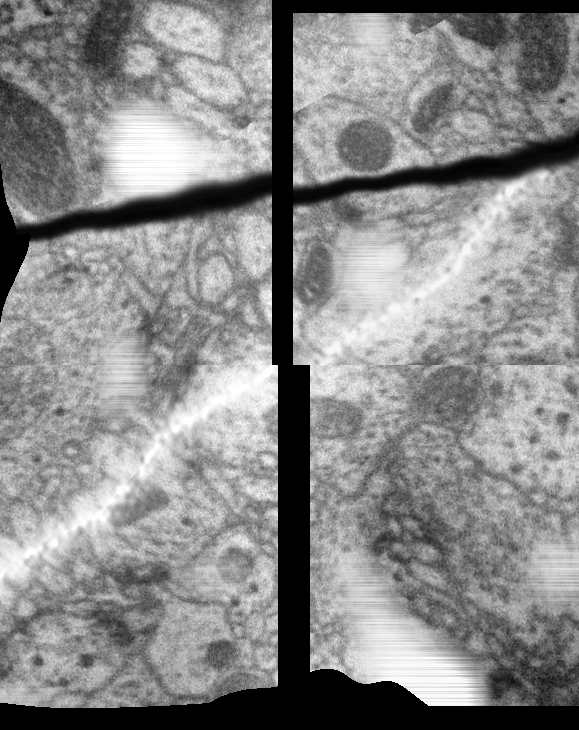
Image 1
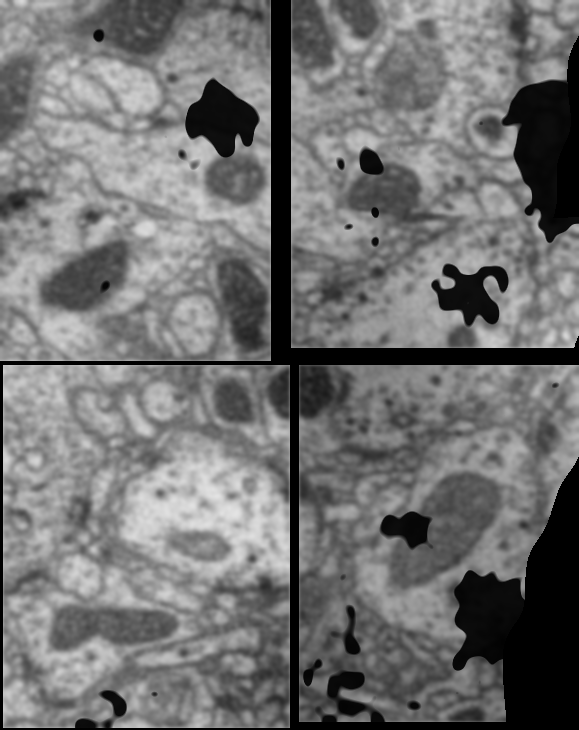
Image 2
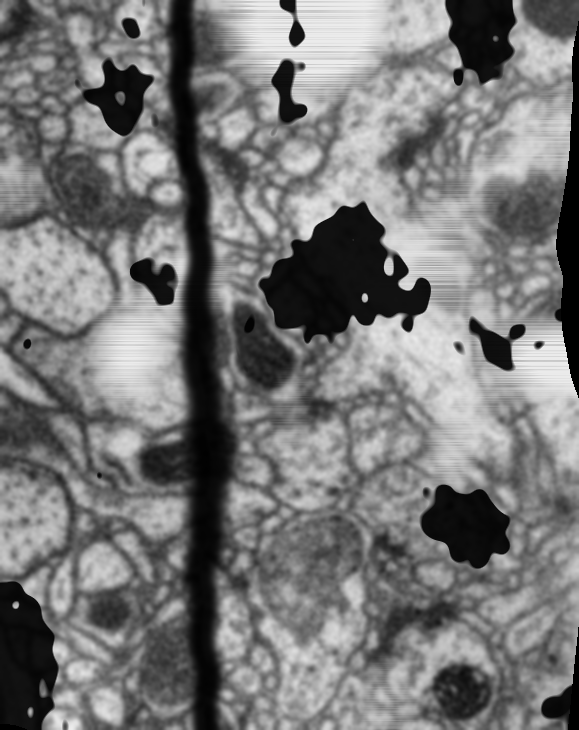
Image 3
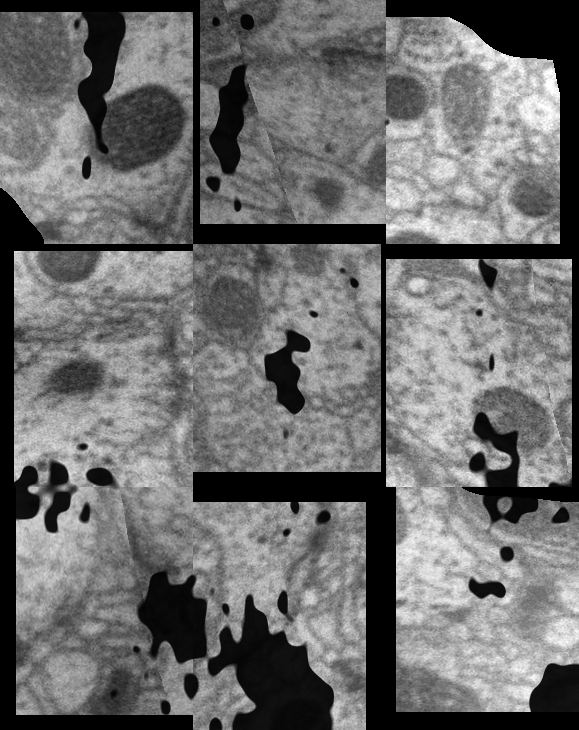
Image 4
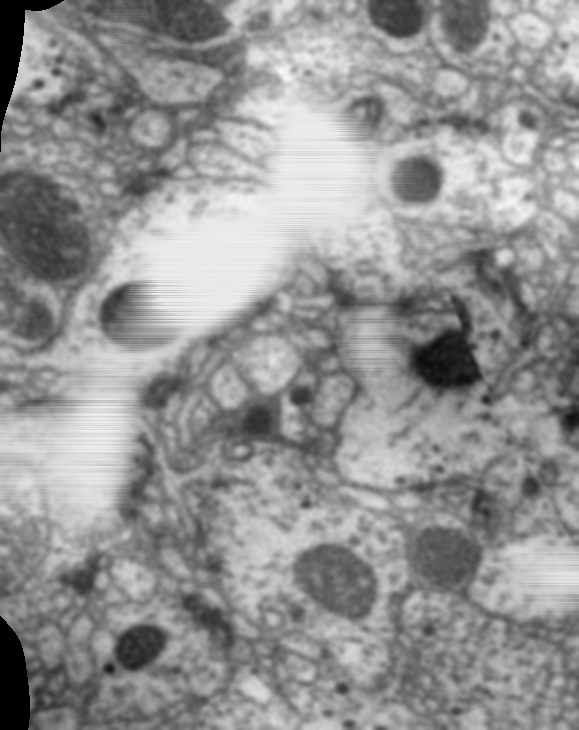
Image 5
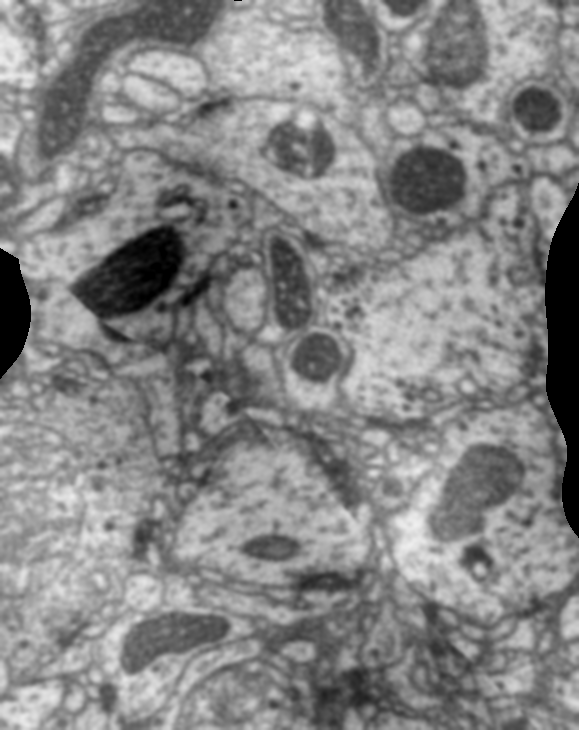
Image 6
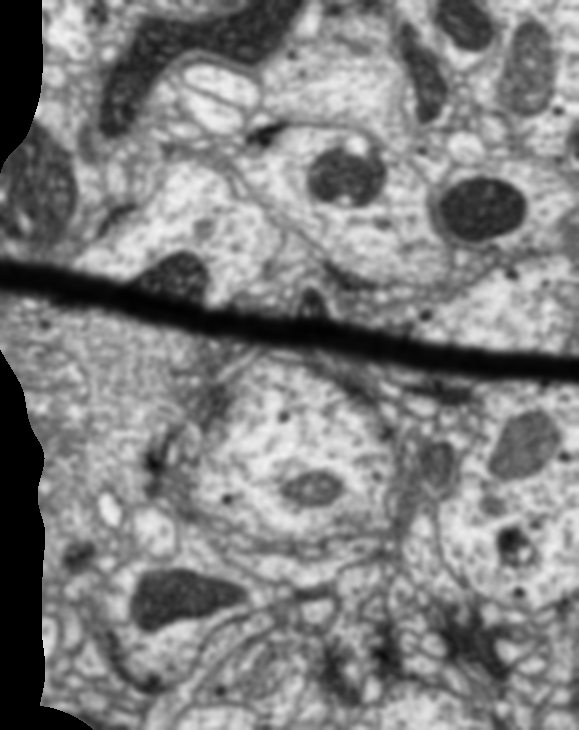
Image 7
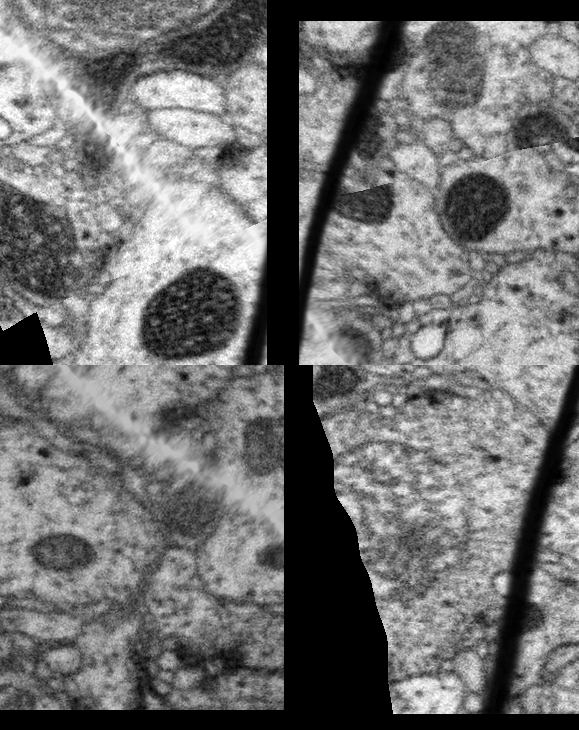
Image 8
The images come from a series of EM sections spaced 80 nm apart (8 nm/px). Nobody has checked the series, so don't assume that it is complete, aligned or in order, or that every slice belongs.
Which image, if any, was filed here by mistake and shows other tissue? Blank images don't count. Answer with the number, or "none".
3

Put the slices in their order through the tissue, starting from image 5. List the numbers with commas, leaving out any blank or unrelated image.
5, 4, 1, 8, 7, 6, 2

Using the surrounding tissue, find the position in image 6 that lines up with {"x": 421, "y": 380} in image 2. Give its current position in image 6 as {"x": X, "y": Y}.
{"x": 433, "y": 357}

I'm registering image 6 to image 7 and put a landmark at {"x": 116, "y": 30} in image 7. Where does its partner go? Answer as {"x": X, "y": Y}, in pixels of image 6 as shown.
{"x": 57, "y": 46}

